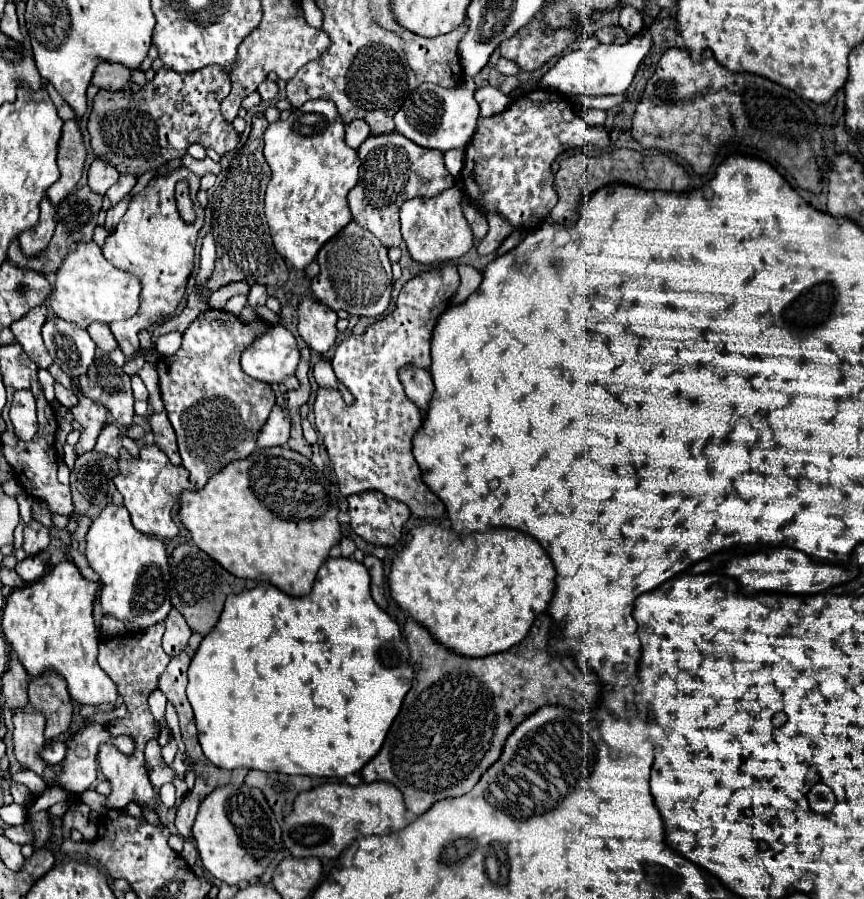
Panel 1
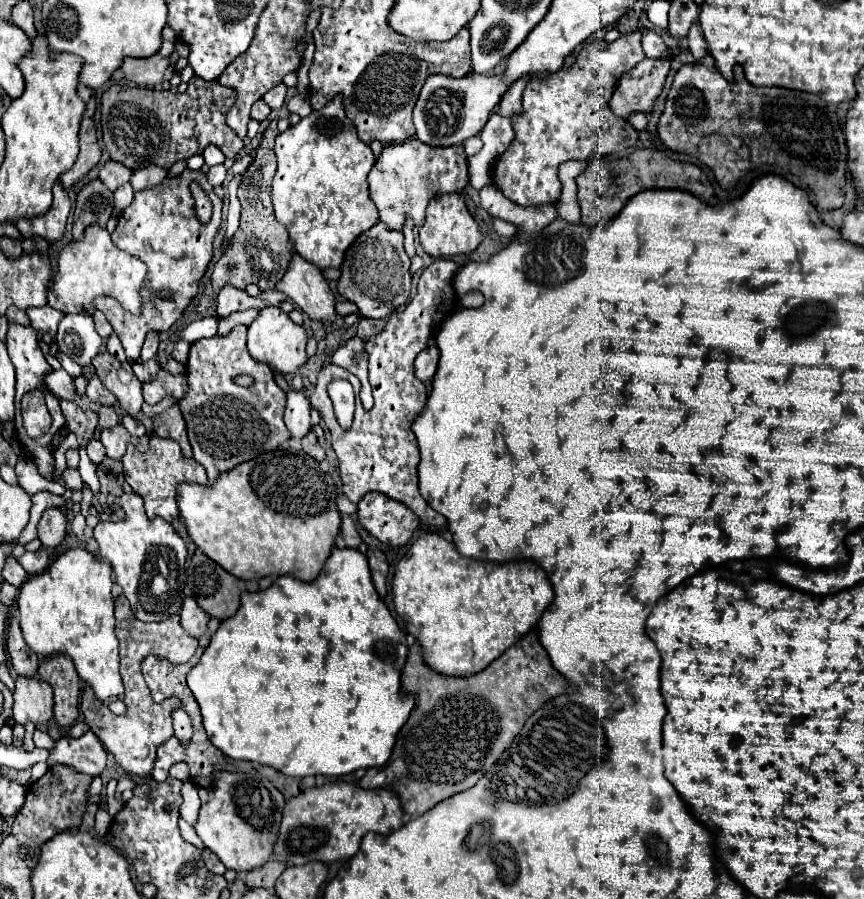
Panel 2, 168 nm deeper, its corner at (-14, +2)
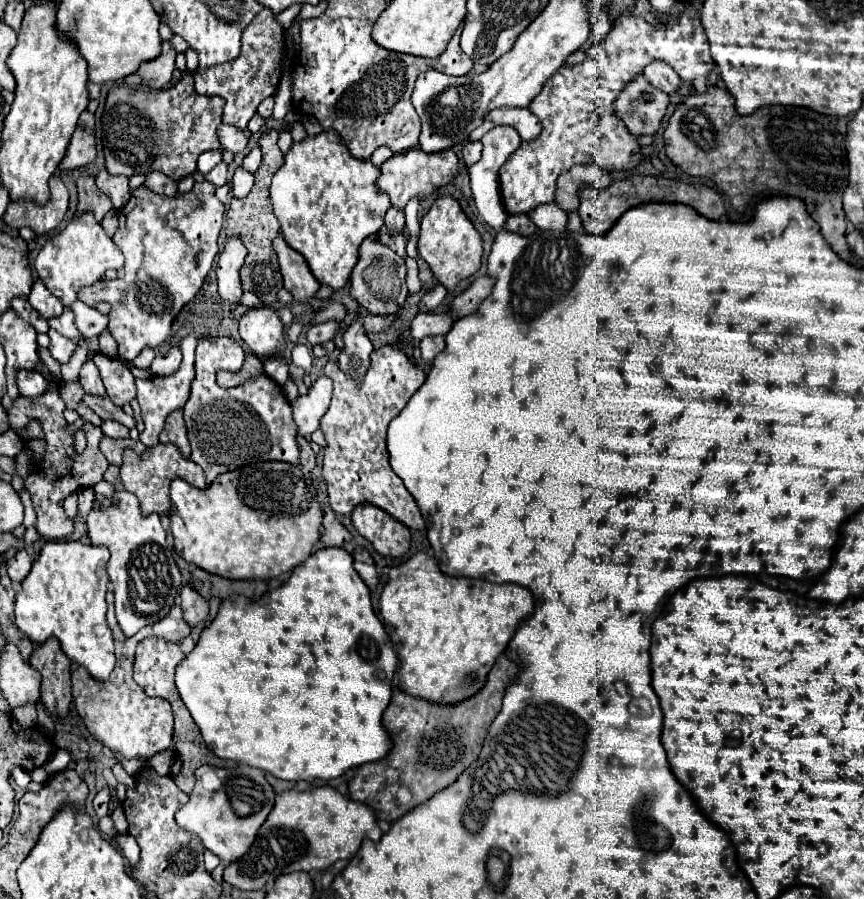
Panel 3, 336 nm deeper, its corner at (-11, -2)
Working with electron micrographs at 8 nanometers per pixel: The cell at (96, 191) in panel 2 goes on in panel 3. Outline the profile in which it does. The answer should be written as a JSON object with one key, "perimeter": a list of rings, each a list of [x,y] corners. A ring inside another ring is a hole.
{"perimeter":[[[81,176],[77,180],[77,190],[79,190],[79,202],[77,202],[75,216],[83,216],[85,212],[93,212],[95,220],[101,222],[103,216],[113,208],[109,196],[105,196],[95,186],[95,178],[93,176]]]}

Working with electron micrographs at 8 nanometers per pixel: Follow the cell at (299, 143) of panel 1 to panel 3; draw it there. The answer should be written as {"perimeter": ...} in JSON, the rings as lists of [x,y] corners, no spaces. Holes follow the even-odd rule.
{"perimeter":[[[333,130],[293,142],[273,176],[271,204],[285,242],[303,254],[313,276],[333,290],[349,282],[359,244],[381,230],[385,212],[391,208],[389,198],[375,186],[377,176],[379,168],[371,160],[351,156]]]}

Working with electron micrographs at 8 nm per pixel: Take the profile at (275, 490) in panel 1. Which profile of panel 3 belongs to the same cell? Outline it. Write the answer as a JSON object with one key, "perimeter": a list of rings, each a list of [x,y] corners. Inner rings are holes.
{"perimeter":[[[261,462],[245,466],[217,476],[215,482],[209,484],[205,490],[197,490],[185,480],[173,480],[169,488],[169,498],[169,518],[175,550],[187,562],[229,580],[269,580],[293,572],[311,556],[313,546],[321,538],[321,502],[317,502],[317,492],[311,488],[311,484],[307,484],[301,464]]]}

